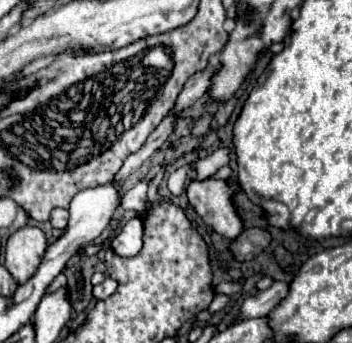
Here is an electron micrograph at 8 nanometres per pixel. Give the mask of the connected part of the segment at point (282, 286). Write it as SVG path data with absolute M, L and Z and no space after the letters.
M274 281L272 287L268 287L266 291L260 291L258 295L244 299L244 305L240 309L240 319L268 315L288 293L290 293L288 281Z

